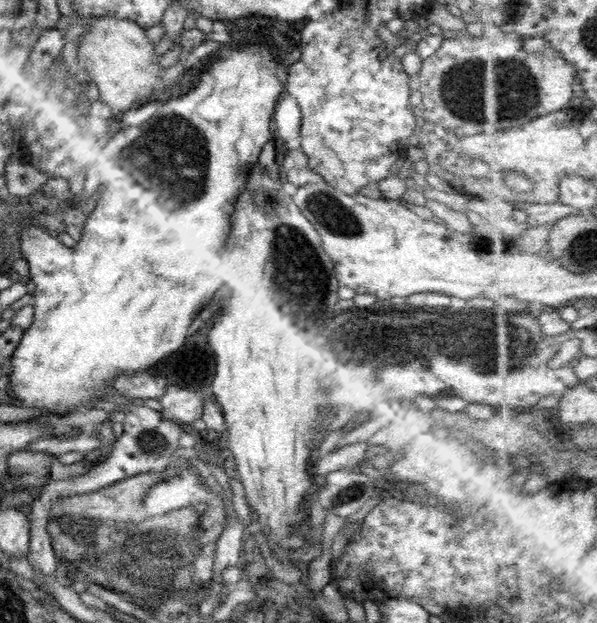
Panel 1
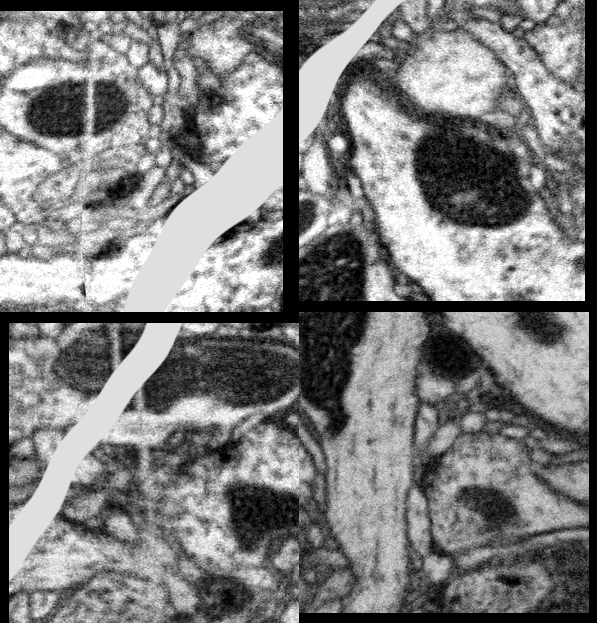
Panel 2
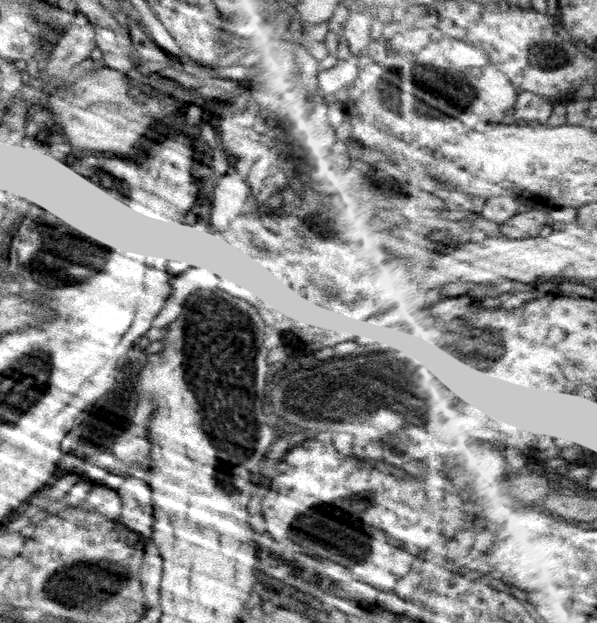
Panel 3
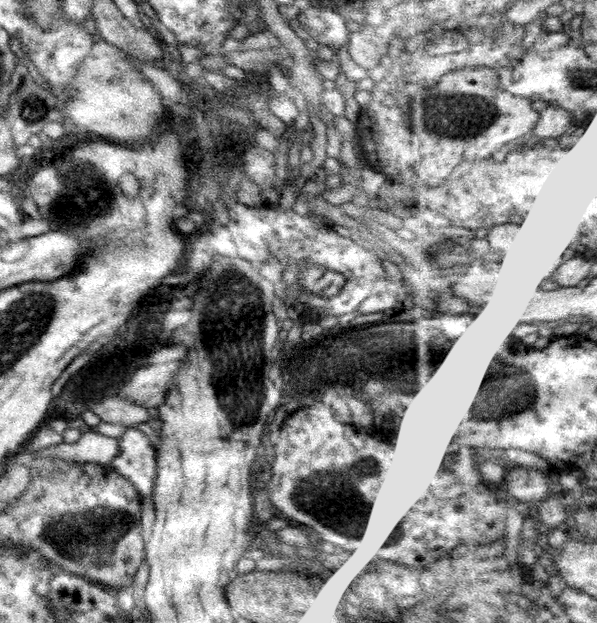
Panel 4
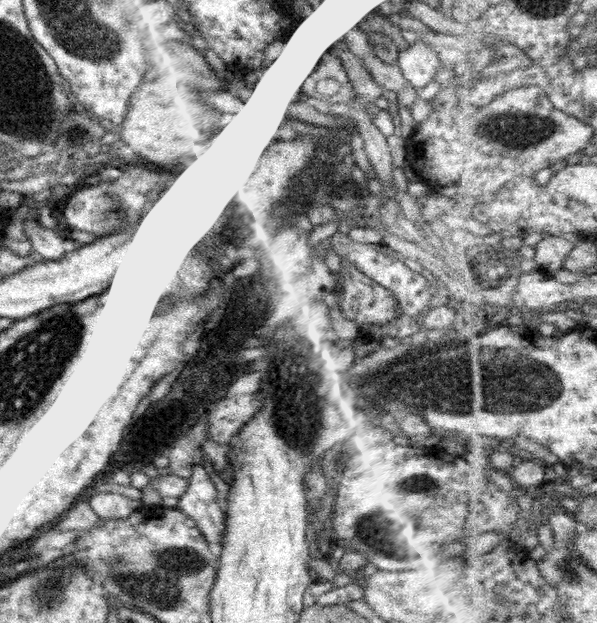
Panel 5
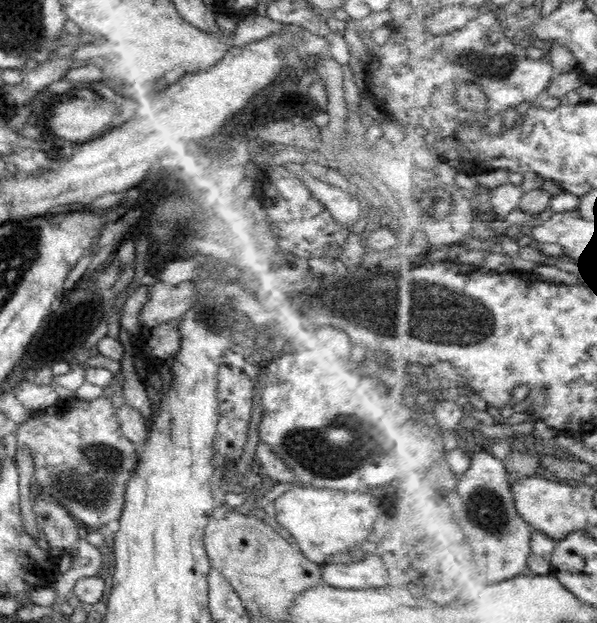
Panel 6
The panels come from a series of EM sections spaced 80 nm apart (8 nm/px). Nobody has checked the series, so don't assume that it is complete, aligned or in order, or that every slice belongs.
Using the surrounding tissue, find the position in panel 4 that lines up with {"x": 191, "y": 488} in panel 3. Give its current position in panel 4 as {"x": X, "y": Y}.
{"x": 192, "y": 446}

